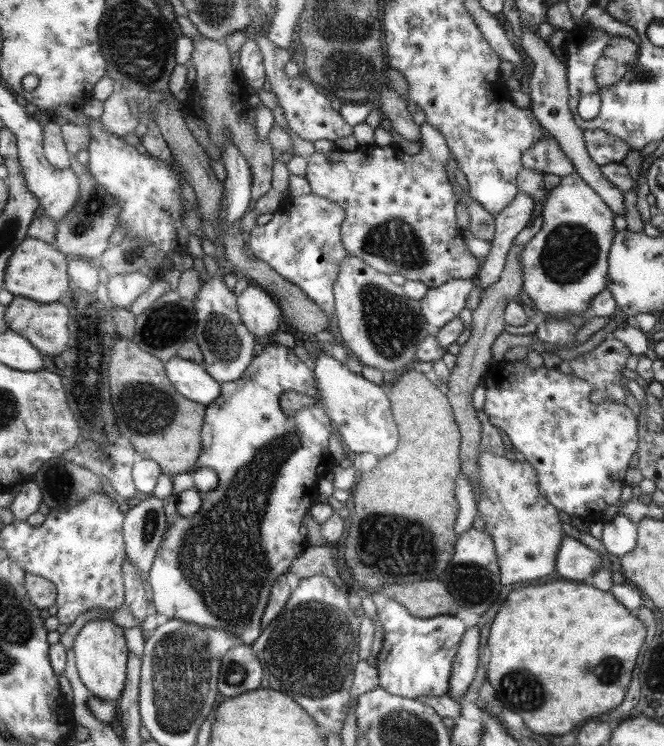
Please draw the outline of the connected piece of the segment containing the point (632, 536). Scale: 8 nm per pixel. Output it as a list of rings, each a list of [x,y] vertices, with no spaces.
[[[622,513],[604,522],[601,541],[608,553],[623,557],[636,548],[637,540],[638,525]]]

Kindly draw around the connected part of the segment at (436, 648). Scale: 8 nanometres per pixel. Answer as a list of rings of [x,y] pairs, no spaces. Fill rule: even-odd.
[[[371,594],[379,622],[384,628],[384,644],[377,655],[379,686],[394,696],[444,696],[450,690],[450,668],[453,668],[466,626],[456,615],[415,617],[400,603],[382,594]]]

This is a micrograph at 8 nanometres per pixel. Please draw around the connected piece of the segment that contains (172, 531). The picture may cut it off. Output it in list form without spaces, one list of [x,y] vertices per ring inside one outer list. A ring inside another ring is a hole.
[[[266,340],[261,346],[259,356],[250,364],[248,371],[235,383],[222,383],[221,384],[221,396],[214,400],[214,403],[206,406],[204,428],[202,430],[202,451],[201,456],[198,456],[197,464],[192,468],[192,471],[196,472],[196,469],[200,468],[212,468],[216,470],[218,474],[220,486],[216,490],[211,492],[198,492],[200,499],[202,499],[202,508],[197,510],[197,513],[184,517],[178,513],[176,507],[178,506],[180,493],[185,490],[196,491],[194,488],[194,482],[192,482],[192,473],[182,473],[173,476],[173,492],[172,495],[165,500],[165,512],[166,514],[166,530],[164,530],[163,539],[156,553],[154,563],[152,563],[152,569],[148,573],[148,584],[152,590],[152,606],[155,608],[156,614],[164,614],[170,620],[176,618],[176,620],[184,620],[186,622],[192,622],[192,624],[198,624],[198,626],[208,626],[208,628],[218,628],[220,630],[228,630],[232,632],[234,637],[239,639],[239,643],[242,644],[254,644],[261,636],[262,616],[265,615],[265,608],[268,605],[268,598],[272,594],[272,584],[277,582],[276,578],[280,575],[284,575],[286,570],[290,568],[290,564],[294,562],[294,558],[308,548],[308,542],[300,536],[300,526],[302,526],[302,520],[304,520],[304,514],[308,512],[308,508],[314,504],[314,500],[318,497],[318,480],[325,478],[324,474],[328,472],[330,466],[336,466],[330,452],[328,452],[328,438],[332,434],[332,422],[326,414],[324,418],[318,416],[318,410],[316,406],[300,407],[300,411],[295,416],[287,416],[280,407],[280,398],[282,394],[292,390],[308,396],[312,399],[317,399],[318,390],[316,390],[316,382],[314,380],[314,374],[312,370],[306,366],[302,360],[294,356],[292,348],[284,346],[274,346],[273,340]]]

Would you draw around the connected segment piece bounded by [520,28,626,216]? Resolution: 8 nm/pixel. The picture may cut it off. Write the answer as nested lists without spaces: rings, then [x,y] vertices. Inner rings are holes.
[[[522,28],[520,36],[520,46],[524,48],[524,54],[530,56],[530,60],[534,62],[534,70],[532,77],[528,82],[530,88],[531,104],[530,109],[537,117],[538,122],[542,124],[544,130],[548,130],[550,135],[554,137],[566,157],[574,164],[576,172],[581,174],[581,177],[602,197],[606,204],[614,212],[618,212],[620,216],[626,214],[626,204],[624,203],[624,192],[618,187],[612,185],[604,175],[602,175],[601,167],[592,160],[590,153],[586,151],[586,142],[584,141],[584,131],[576,125],[576,121],[572,118],[570,107],[568,107],[568,79],[567,63],[561,52],[555,51],[547,42],[540,38],[537,32],[531,32],[526,28]]]

